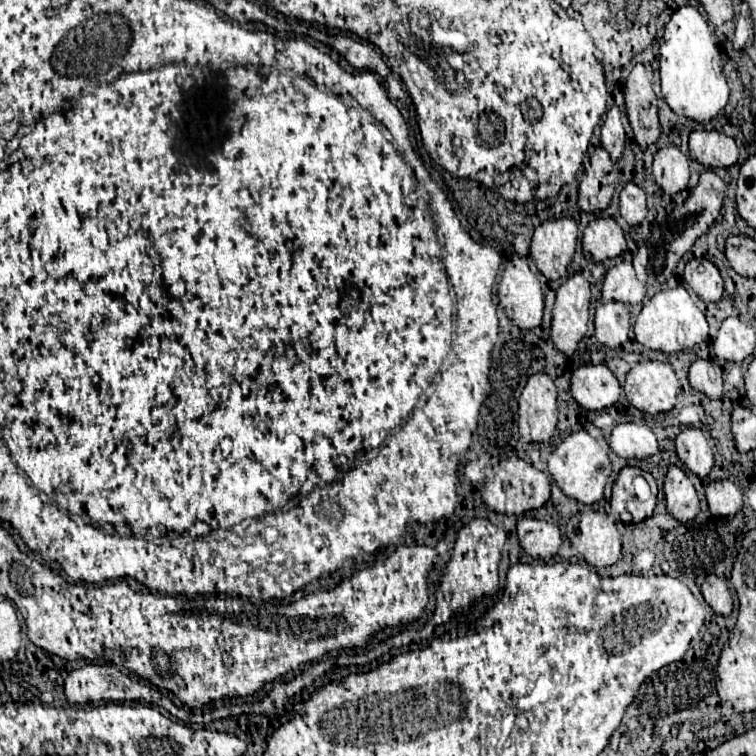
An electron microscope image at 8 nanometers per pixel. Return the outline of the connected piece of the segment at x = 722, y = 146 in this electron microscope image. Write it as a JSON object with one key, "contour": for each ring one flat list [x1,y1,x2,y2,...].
{"contour":[[692,131,690,157,704,167,732,167,738,161,738,147,732,137,718,131]]}

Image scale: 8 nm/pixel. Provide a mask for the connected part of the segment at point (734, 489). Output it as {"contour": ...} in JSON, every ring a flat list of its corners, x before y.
{"contour":[[710,481,706,489,706,499,712,515,730,517,742,509,742,491,732,481]]}

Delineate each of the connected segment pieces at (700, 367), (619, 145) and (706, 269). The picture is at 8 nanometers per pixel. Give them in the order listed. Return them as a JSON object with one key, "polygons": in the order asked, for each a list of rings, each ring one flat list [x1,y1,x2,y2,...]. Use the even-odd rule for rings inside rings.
{"polygons":[[[694,361,688,371,688,381,696,391,708,395,710,399,722,397,722,369,712,361]],[[612,107,606,113,606,119,602,123,602,147,610,153,610,159,616,163,622,157,624,151,624,141,626,141,626,133,622,127,622,117,620,117,620,109]],[[694,259,686,265,684,281,702,301,718,301,724,293,724,281,714,263,706,259]]]}

